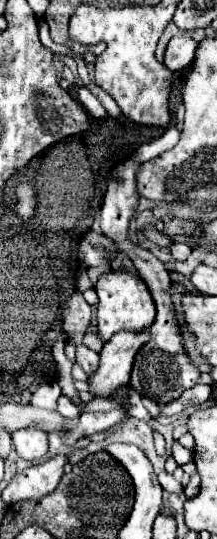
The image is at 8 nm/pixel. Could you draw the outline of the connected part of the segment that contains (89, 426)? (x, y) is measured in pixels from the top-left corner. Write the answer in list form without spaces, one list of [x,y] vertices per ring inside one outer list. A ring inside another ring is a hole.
[[[109,411],[109,413],[81,413],[77,423],[63,431],[63,445],[73,445],[81,437],[89,437],[93,433],[101,433],[111,429],[115,423],[125,419],[125,411]]]

